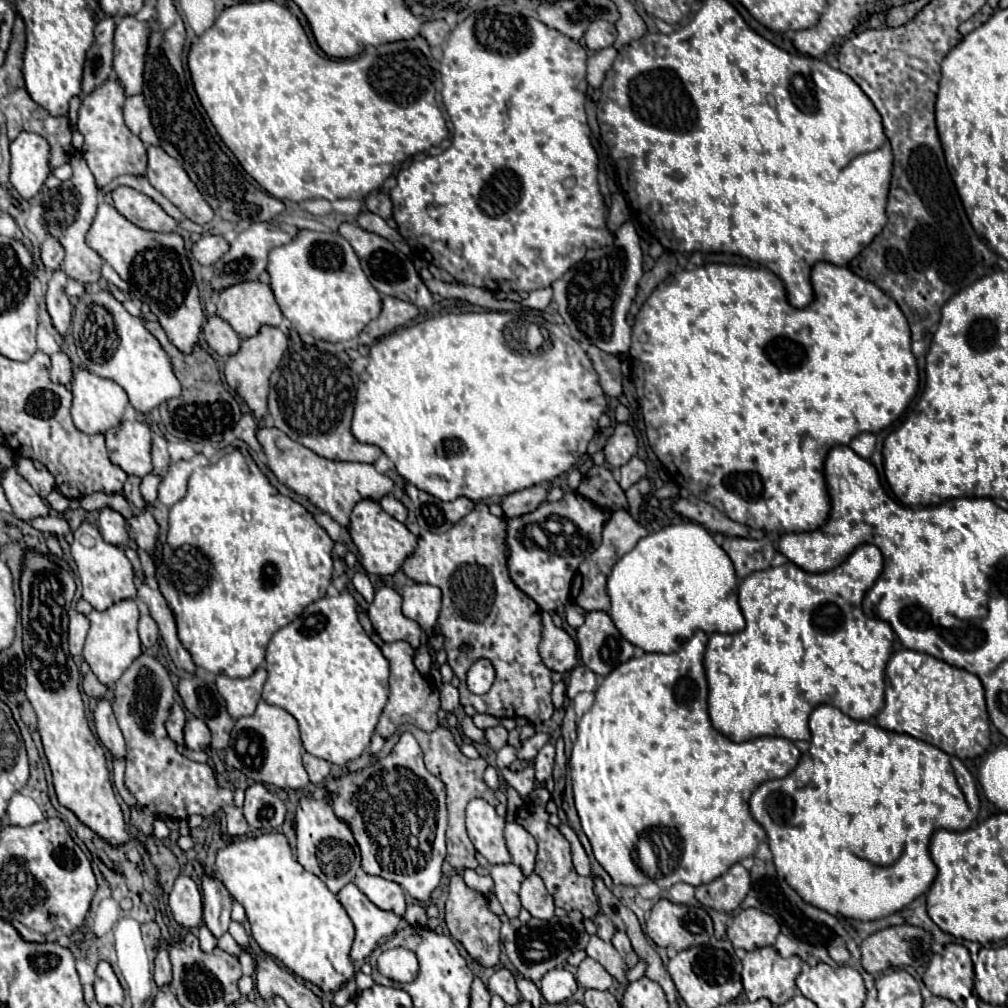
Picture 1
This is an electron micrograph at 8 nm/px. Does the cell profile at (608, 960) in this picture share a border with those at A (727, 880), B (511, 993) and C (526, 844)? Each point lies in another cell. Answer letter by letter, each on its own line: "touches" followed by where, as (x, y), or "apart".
A: apart
B: apart
C: apart

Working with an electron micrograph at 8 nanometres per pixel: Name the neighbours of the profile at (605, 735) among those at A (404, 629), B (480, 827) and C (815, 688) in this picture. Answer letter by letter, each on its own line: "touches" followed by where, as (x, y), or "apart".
A: apart
B: apart
C: touches (709, 715)

